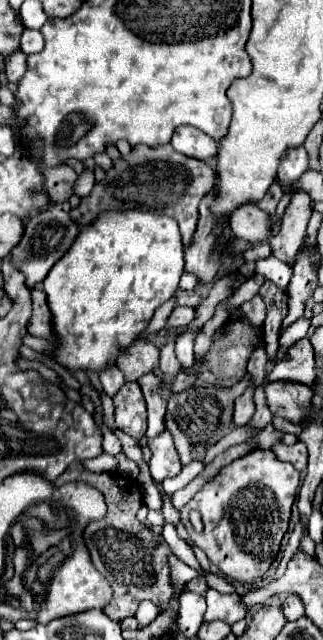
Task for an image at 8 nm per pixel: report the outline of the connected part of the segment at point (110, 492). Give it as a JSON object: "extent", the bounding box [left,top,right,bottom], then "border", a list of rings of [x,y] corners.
{"extent":[57,462,175,622],"border":[[[81,462],[71,464],[71,468],[67,468],[67,472],[57,480],[59,484],[65,484],[69,480],[85,480],[89,484],[93,484],[95,488],[99,488],[105,494],[107,500],[107,514],[103,520],[95,520],[87,526],[83,538],[87,542],[91,560],[95,564],[95,568],[109,580],[109,584],[113,586],[113,596],[111,596],[111,604],[107,604],[107,608],[103,608],[103,612],[119,622],[127,616],[135,616],[135,610],[139,606],[139,602],[143,600],[151,600],[155,606],[159,606],[161,612],[169,610],[169,600],[175,594],[175,588],[171,584],[171,572],[169,572],[169,556],[173,554],[169,544],[163,540],[163,536],[151,532],[145,524],[141,524],[135,514],[143,504],[143,494],[141,494],[141,486],[137,480],[119,474],[119,472],[87,472]]]}

